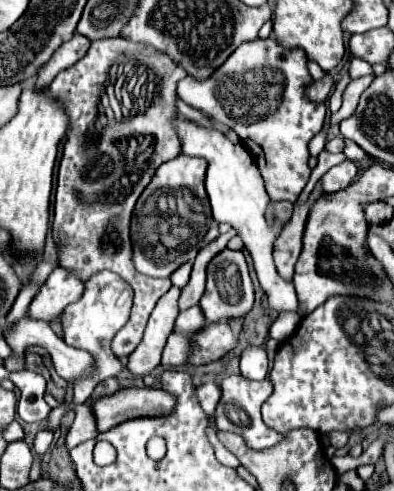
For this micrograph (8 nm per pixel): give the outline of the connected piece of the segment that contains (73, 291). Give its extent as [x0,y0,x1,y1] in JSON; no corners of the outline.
[29,267,85,321]

